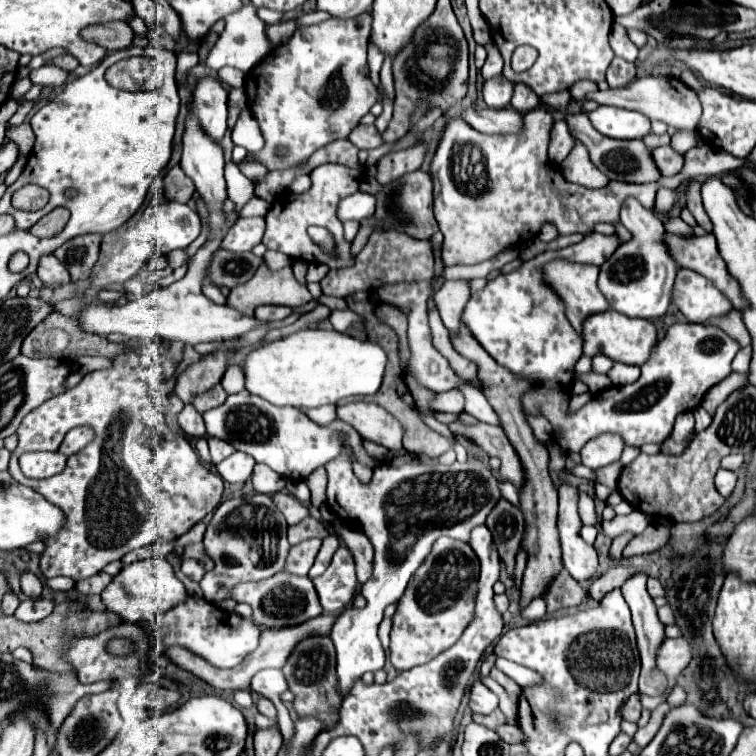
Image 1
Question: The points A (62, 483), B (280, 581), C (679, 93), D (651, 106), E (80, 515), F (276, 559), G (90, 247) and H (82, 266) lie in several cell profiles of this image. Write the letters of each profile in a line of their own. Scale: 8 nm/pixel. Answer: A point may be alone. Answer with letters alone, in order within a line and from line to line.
A E
B
C D
F
G H

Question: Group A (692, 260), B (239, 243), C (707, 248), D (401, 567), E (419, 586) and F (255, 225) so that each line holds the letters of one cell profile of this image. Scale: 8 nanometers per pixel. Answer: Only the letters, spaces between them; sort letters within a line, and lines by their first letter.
A C
B F
D
E

